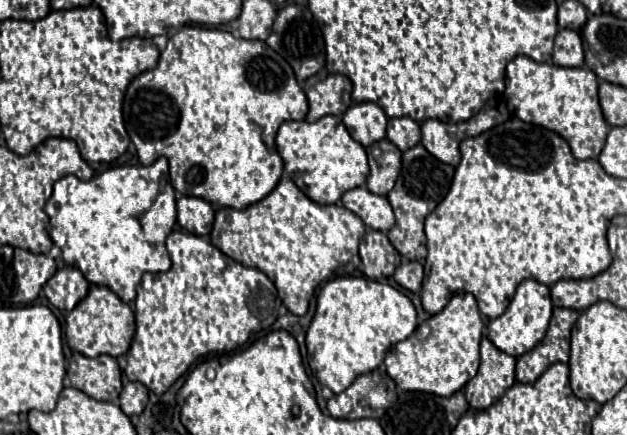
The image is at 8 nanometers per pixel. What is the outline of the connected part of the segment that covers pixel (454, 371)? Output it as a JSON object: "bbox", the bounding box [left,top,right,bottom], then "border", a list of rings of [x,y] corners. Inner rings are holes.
{"bbox":[385,292,483,396],"border":[[[469,292],[455,294],[445,310],[427,320],[431,332],[419,340],[415,336],[399,342],[385,356],[385,370],[403,390],[431,392],[437,396],[451,396],[461,390],[479,370],[479,340],[483,332],[481,314],[475,296]]]}

